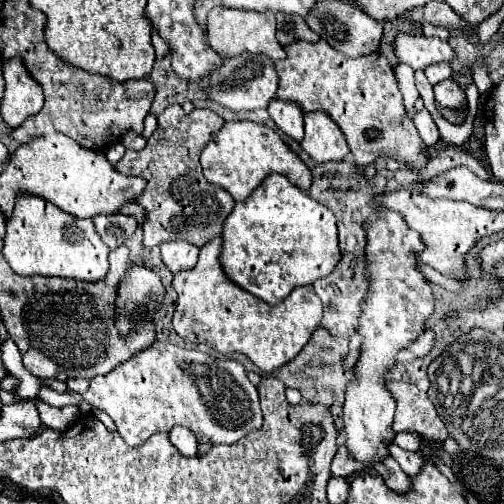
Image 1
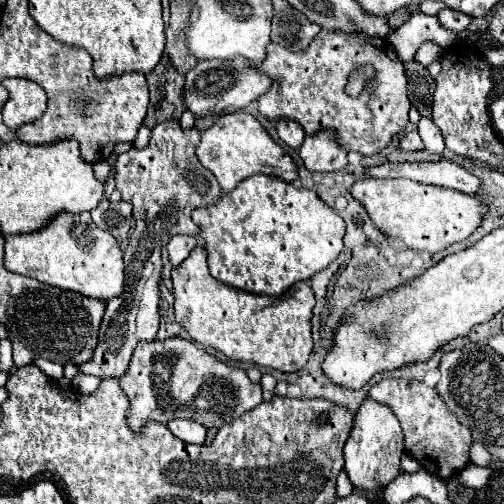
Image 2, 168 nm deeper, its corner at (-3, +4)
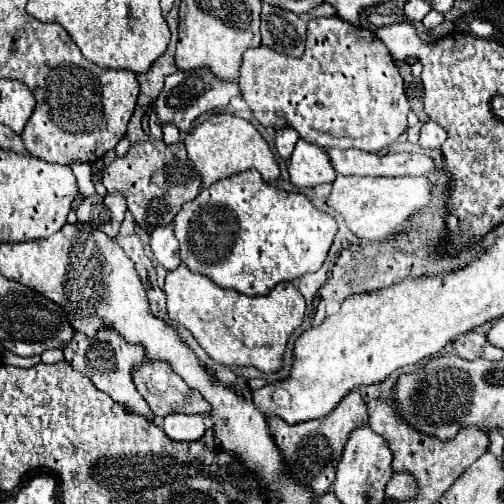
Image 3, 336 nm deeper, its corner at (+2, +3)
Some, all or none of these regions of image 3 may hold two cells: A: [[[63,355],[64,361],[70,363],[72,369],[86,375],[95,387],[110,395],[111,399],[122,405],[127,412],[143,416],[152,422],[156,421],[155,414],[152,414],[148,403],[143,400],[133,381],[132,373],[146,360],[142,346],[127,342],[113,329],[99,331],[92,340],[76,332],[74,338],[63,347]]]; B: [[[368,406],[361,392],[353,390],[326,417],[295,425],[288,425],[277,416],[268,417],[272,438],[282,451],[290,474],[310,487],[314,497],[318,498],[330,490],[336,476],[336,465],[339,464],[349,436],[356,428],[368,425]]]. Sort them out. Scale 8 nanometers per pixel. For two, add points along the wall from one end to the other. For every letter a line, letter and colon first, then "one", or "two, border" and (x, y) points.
A: one
B: one

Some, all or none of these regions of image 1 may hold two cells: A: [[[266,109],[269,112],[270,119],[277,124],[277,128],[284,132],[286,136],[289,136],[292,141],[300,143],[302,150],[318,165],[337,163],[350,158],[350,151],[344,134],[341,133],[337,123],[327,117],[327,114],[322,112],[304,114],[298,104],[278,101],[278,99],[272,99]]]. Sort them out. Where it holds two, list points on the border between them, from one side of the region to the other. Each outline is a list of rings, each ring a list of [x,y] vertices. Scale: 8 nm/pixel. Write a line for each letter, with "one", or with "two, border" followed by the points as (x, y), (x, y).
A: two, border (304, 114), (303, 137), (300, 143)

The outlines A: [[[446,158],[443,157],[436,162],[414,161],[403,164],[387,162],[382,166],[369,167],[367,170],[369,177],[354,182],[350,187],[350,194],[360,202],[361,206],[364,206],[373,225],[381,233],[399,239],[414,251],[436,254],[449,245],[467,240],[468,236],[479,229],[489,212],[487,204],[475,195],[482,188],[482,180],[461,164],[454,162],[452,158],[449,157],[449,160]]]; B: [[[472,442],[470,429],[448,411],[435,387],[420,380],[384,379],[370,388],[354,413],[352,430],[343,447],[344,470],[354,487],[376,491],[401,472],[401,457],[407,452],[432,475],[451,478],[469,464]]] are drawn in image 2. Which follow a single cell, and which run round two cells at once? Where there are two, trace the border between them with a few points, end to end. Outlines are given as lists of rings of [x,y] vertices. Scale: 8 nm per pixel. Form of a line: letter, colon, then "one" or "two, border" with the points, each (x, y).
A: two, border (369, 177), (404, 177), (420, 183), (440, 185), (474, 195)
B: two, border (367, 397), (369, 396), (373, 400), (387, 405), (392, 410), (402, 431), (405, 451)

